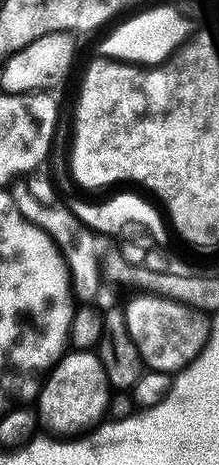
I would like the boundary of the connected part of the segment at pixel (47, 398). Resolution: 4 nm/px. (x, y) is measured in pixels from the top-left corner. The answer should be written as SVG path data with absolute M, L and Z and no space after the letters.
M67 351L39 386L37 417L48 434L83 435L104 420L112 388L95 351Z

